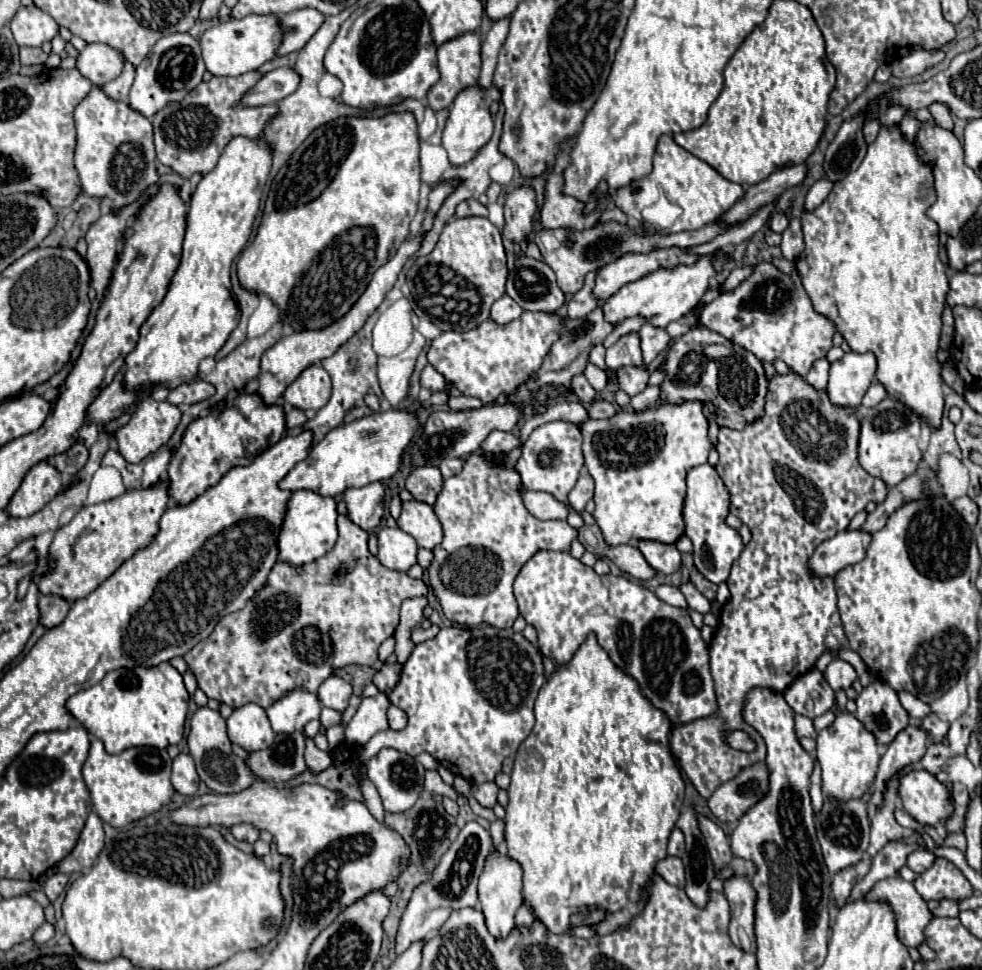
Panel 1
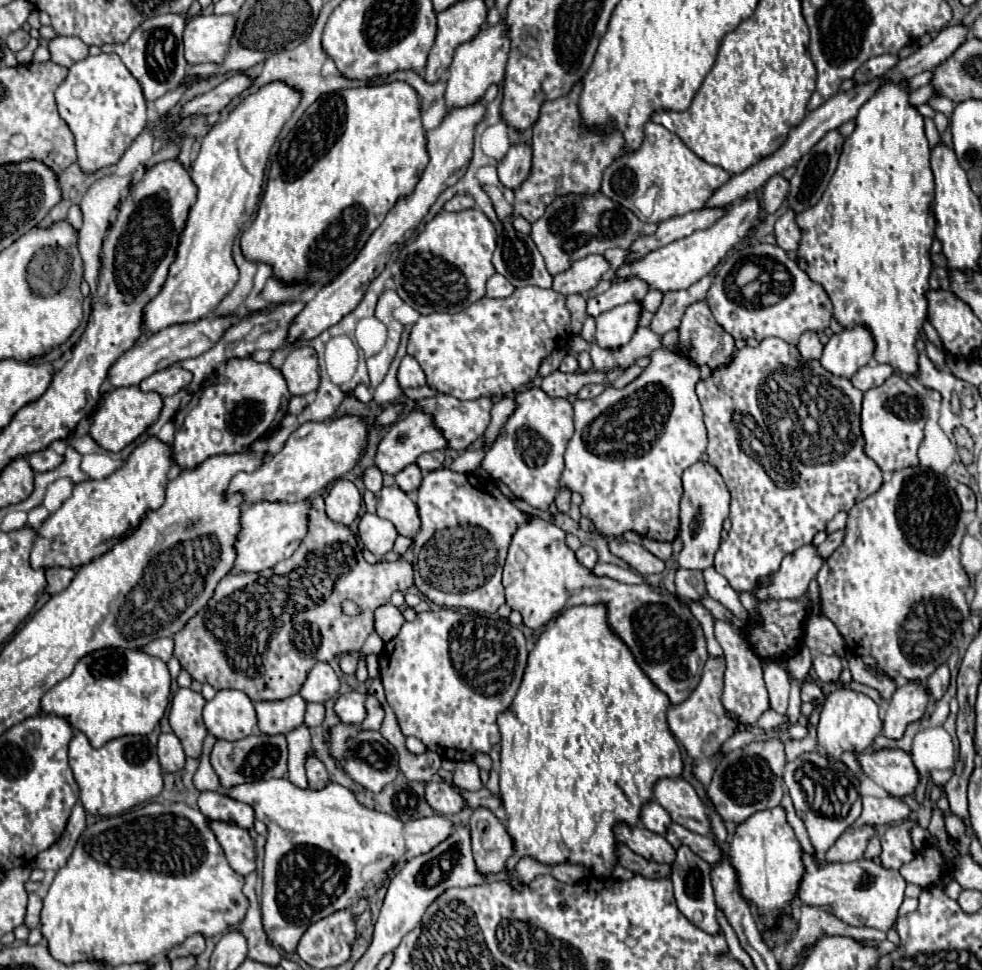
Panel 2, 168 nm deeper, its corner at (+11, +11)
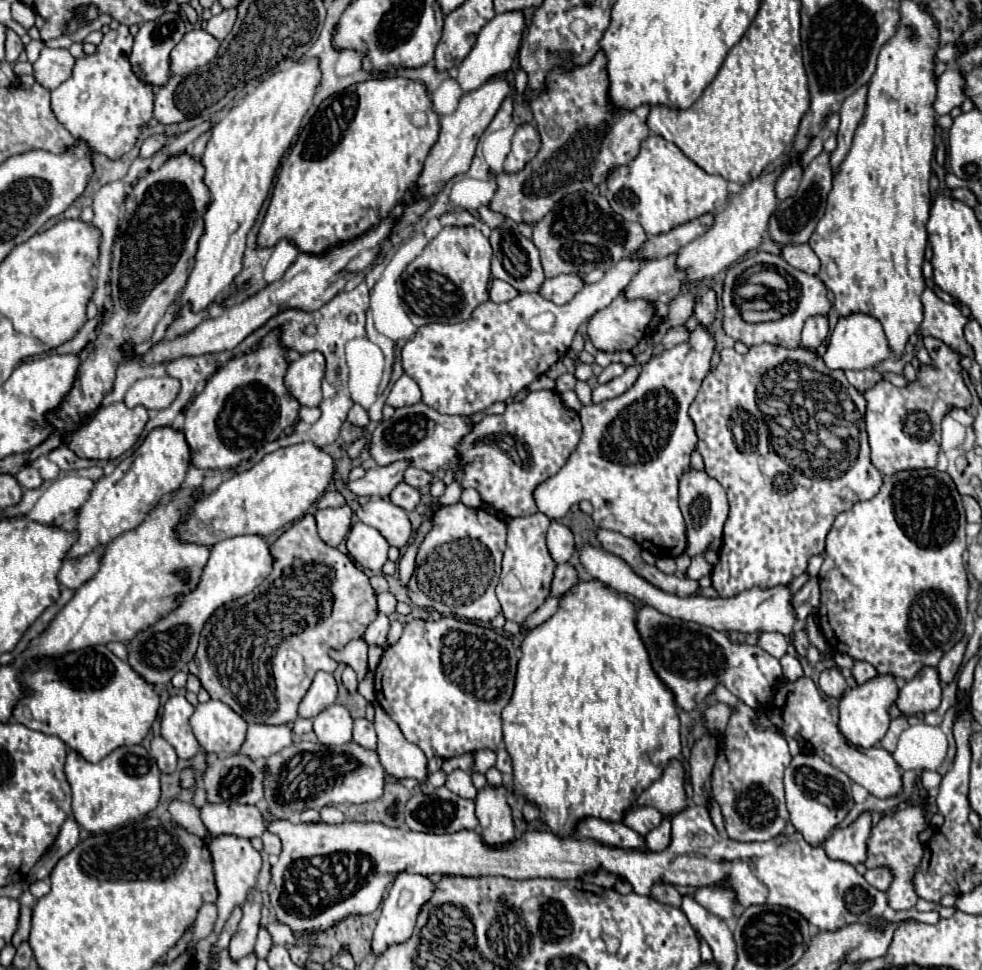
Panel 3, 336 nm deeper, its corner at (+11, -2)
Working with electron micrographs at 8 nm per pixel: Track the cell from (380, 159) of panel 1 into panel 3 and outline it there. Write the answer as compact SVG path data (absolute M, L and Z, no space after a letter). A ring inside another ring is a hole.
M399 76L365 80L329 96L321 102L317 114L283 156L257 244L267 248L275 246L281 238L289 238L301 252L321 254L339 242L361 236L365 230L377 226L419 178L423 164L437 142L437 134L439 114L435 114L429 90L421 80Z

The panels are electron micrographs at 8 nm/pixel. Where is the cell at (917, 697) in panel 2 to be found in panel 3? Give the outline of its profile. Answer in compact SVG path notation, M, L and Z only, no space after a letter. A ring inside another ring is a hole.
M921 668L913 680L909 680L897 698L897 706L903 714L925 714L937 710L941 702L941 682L937 668Z

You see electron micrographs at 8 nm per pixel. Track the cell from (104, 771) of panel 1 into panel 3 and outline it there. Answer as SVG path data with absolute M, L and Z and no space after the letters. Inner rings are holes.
M123 746L113 750L101 762L91 764L81 754L69 752L65 776L73 792L73 816L81 828L91 834L123 826L127 820L141 818L157 808L159 802L159 768L143 746Z

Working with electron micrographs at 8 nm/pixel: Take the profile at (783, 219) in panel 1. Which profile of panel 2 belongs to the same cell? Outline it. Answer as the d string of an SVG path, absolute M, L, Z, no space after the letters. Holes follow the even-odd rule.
M773 175L763 189L763 201L761 201L763 211L775 213L781 207L781 203L785 201L787 191L789 191L789 181L785 181L781 175Z

